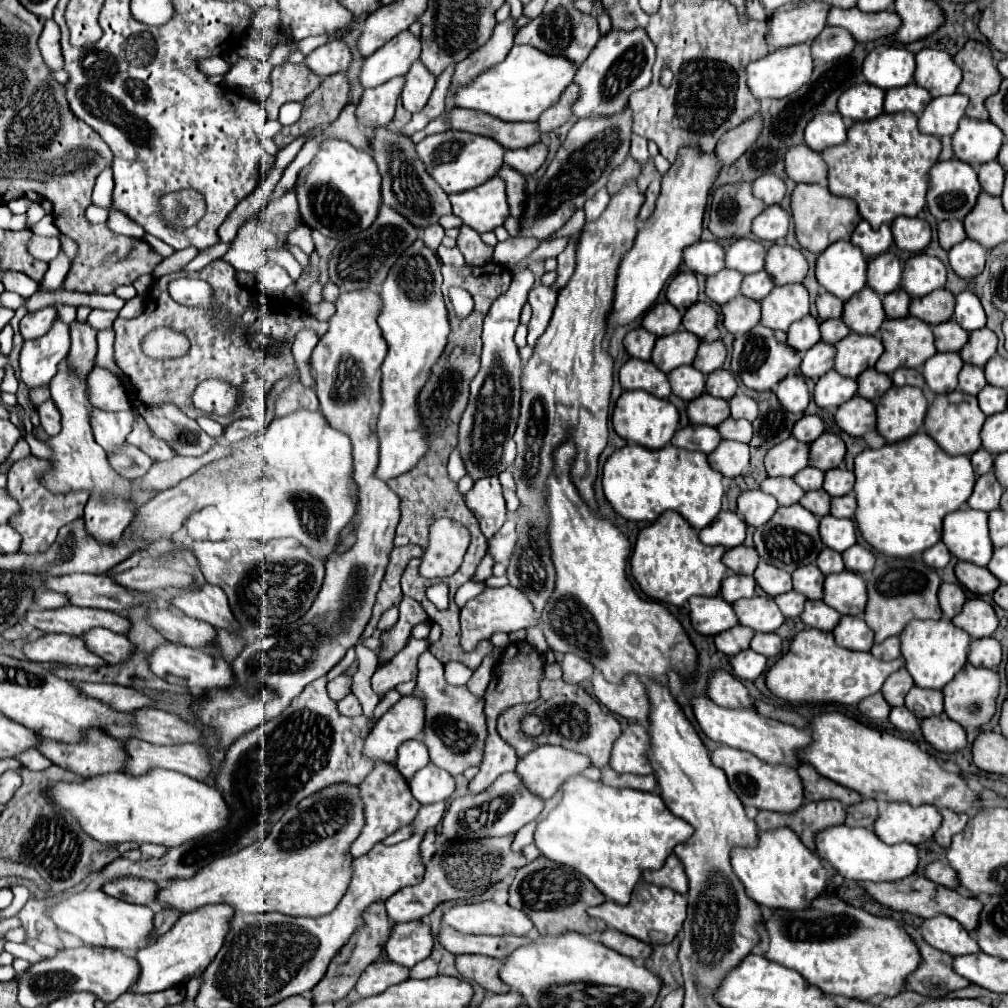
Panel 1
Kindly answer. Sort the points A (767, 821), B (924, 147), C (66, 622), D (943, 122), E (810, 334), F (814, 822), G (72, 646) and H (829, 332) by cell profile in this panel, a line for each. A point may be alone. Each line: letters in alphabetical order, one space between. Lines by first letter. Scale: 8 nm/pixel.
A F
B
C
D
E
G
H

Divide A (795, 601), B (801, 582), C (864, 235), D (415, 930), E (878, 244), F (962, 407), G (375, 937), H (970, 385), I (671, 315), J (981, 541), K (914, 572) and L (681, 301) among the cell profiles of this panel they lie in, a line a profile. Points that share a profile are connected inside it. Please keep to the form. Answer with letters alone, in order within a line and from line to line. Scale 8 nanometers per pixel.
A
B
C E
D
F
G
H
I
J
K
L

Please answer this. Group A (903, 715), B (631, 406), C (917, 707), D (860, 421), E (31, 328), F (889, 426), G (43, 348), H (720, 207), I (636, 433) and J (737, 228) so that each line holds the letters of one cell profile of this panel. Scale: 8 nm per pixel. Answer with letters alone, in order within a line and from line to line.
A
B I
C
D
E
F
G
H J

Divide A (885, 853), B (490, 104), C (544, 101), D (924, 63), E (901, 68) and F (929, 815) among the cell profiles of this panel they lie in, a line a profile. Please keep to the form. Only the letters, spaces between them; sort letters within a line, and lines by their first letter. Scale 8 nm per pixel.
A
B C
D
E
F

